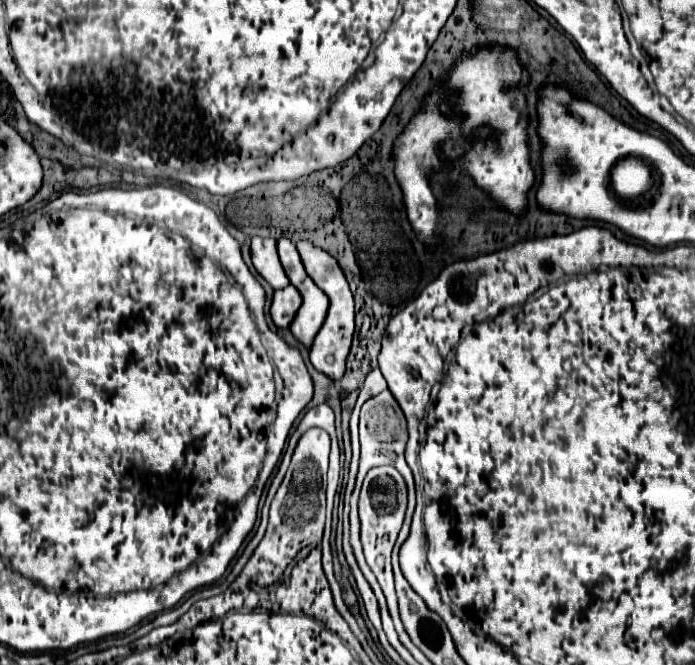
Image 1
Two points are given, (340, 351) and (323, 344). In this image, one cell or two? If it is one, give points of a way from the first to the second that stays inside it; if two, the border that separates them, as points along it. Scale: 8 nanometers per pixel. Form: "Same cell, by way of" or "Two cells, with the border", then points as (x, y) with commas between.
Same cell, by way of (333, 336)

